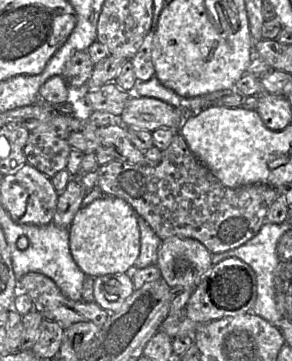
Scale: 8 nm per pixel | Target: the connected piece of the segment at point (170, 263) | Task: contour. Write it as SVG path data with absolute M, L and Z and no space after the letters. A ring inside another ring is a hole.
M172 236L161 242L156 265L171 288L182 286L195 290L213 266L212 253L196 239Z

